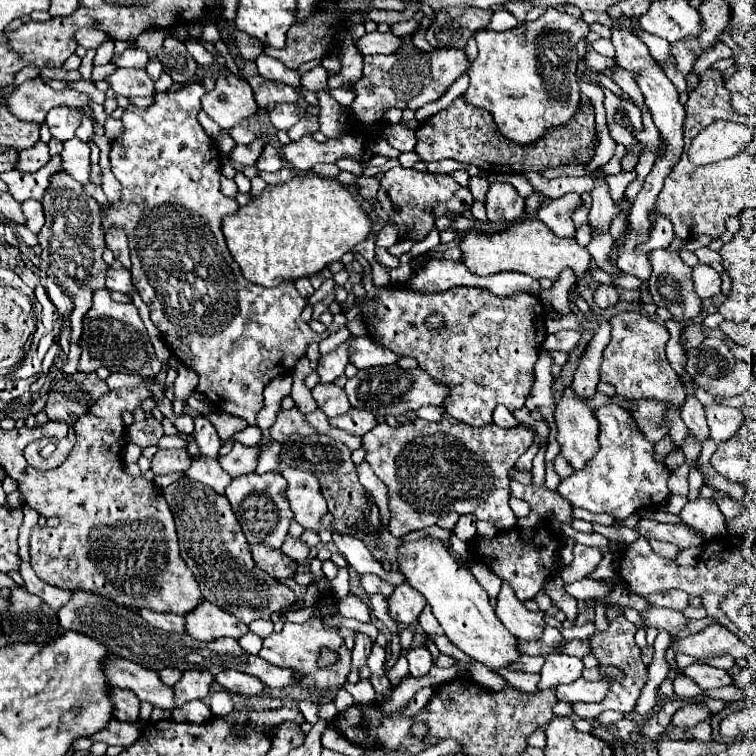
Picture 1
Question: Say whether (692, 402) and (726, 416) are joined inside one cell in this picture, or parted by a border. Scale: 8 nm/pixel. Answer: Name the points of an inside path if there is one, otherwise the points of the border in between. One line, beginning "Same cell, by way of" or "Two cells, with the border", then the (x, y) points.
Two cells, with the border (704, 406), (705, 419), (707, 420), (710, 436)

